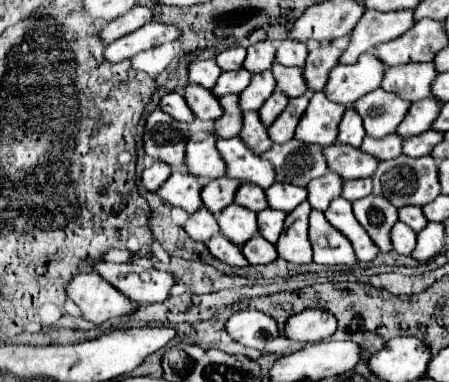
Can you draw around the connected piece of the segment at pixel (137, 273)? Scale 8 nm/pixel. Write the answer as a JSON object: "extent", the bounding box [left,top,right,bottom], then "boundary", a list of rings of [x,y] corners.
{"extent":[96,262,176,304],"boundary":[[[98,262],[96,272],[138,304],[164,302],[176,284],[176,278],[170,272],[136,264]]]}

